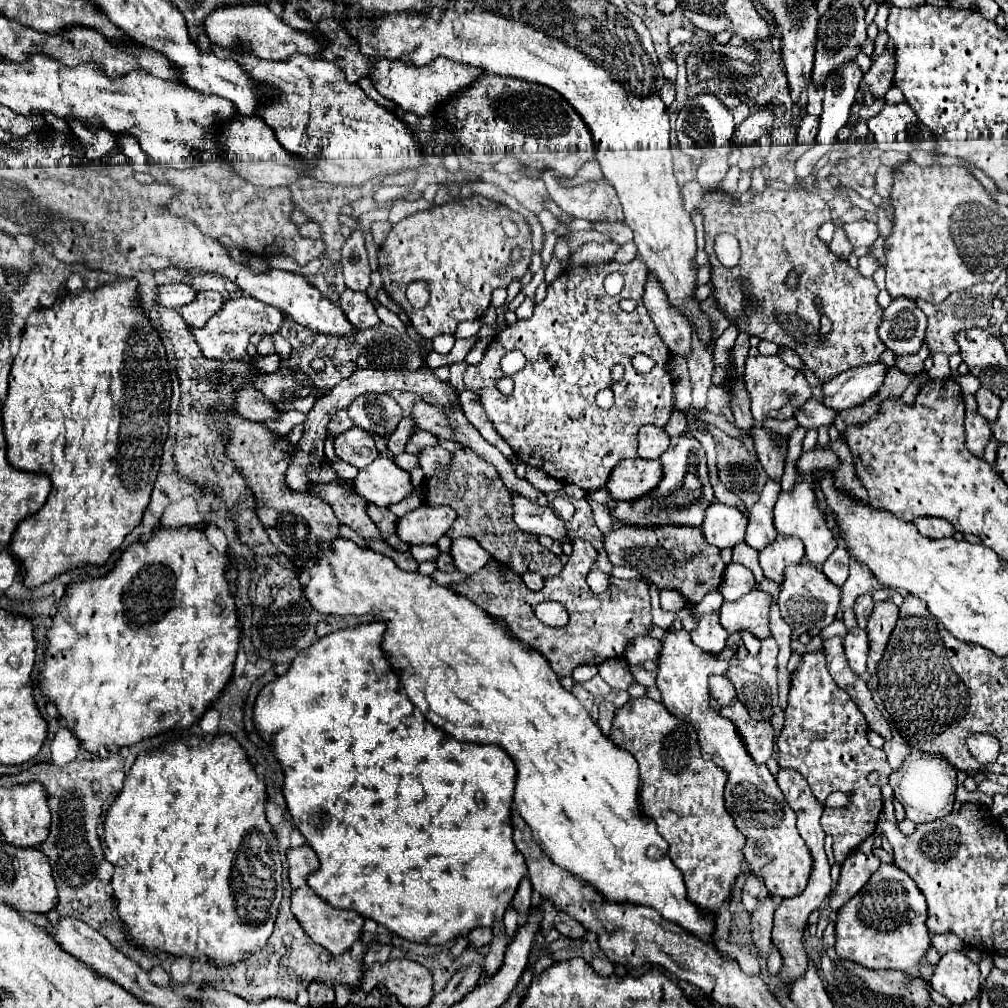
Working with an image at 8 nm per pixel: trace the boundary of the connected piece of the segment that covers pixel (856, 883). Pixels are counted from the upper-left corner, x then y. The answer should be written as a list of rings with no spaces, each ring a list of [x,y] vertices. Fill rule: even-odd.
[[[853,852],[841,866],[839,884],[833,890],[833,896],[829,898],[831,910],[839,910],[845,902],[849,902],[873,876],[873,872],[881,866],[881,860],[873,854]]]

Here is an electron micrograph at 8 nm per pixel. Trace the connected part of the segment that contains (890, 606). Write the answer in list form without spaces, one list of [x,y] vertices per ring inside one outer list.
[[[885,600],[885,602],[877,602],[871,616],[869,616],[867,636],[869,636],[871,652],[869,652],[869,660],[867,660],[867,670],[871,674],[875,672],[877,662],[883,656],[889,634],[895,628],[895,622],[897,622],[897,614],[899,614],[899,608],[891,600]]]

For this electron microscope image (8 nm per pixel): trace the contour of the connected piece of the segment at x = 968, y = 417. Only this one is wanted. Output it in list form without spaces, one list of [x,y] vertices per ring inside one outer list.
[[[967,412],[965,414],[965,446],[967,446],[967,450],[981,458],[989,438],[991,438],[989,422],[981,414]]]

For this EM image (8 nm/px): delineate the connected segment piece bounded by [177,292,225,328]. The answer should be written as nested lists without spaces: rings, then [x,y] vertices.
[[[199,292],[191,304],[177,308],[177,312],[193,328],[203,328],[203,324],[207,324],[207,320],[211,316],[215,316],[215,312],[219,312],[219,308],[223,308],[223,300],[225,298],[219,292]]]

